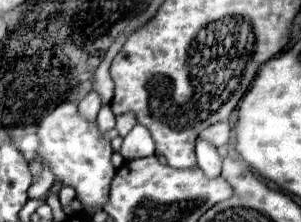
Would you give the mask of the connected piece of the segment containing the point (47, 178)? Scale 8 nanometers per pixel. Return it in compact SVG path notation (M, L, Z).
M42 162L42 174L40 174L42 178L38 180L38 182L34 182L32 184L32 188L28 190L28 196L32 198L32 200L38 200L38 198L42 198L48 190L50 190L50 186L54 184L54 176L52 176L52 172L50 172L50 168Z

